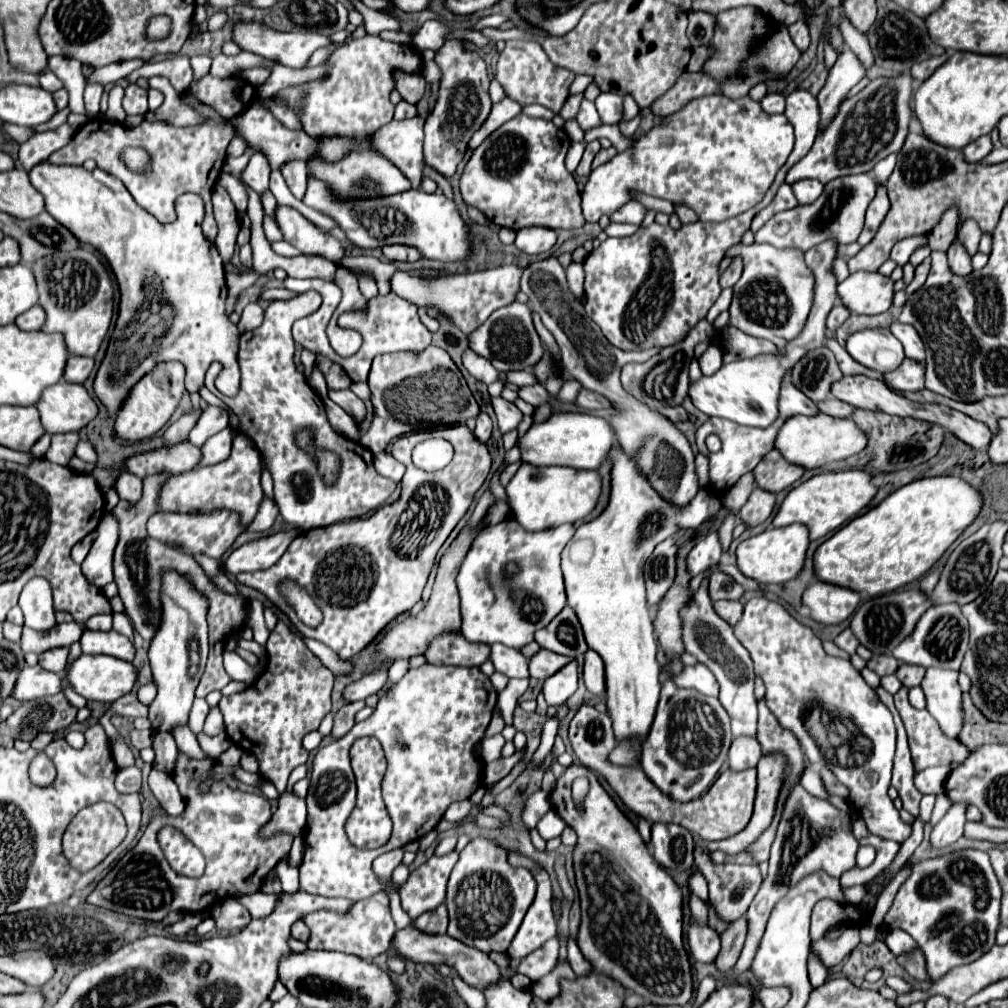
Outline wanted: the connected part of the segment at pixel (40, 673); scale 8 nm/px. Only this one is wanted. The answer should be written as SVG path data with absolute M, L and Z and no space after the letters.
M27 666L25 670L21 670L17 678L11 698L27 702L43 698L45 694L47 696L57 694L59 690L61 690L61 678L57 674L47 674L45 670L41 670L41 666Z

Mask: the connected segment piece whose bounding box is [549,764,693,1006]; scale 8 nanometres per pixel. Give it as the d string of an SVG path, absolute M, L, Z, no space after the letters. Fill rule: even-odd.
M571 764L557 778L549 794L553 810L575 830L577 844L573 848L573 868L577 890L581 898L581 924L577 932L577 944L593 970L619 980L627 990L643 996L655 1006L687 1004L693 998L693 974L689 952L683 940L683 892L673 878L655 862L647 844L641 840L637 828L623 816L611 796L601 788L597 776L585 766ZM577 776L587 776L589 792L583 798L583 810L579 810L571 798L571 782Z

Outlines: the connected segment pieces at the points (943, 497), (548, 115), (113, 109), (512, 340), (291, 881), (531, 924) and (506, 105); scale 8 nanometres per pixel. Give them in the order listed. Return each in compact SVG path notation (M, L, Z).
M957 476L909 482L825 540L815 552L815 576L869 596L893 592L925 576L979 510L981 494Z
M531 104L531 106L525 106L523 108L523 114L531 116L531 118L545 118L545 120L553 120L553 112L549 112L545 106L539 106L539 104Z
M115 84L109 92L109 108L103 114L107 120L113 120L113 122L123 122L125 120L127 114L121 110L121 98L123 98L123 86Z
M513 302L511 306L495 310L495 314L491 314L491 318L487 318L485 324L481 324L475 332L469 334L469 348L479 356L487 358L499 372L533 370L545 354L543 342L533 324L531 308L521 302Z
M285 858L277 864L277 874L279 874L279 880L281 880L283 892L293 894L293 892L299 890L299 872L297 872L297 868L289 868L285 864Z
M519 852L509 854L509 862L513 866L523 866L531 870L533 878L537 880L537 898L529 906L525 920L519 928L519 934L515 936L515 942L511 942L511 950L507 950L509 958L525 958L533 950L541 948L549 938L557 936L551 910L551 882L549 874L543 868L537 868L531 858L525 858Z
M509 98L493 104L493 110L487 118L487 122L483 124L483 128L471 138L469 142L469 150L475 150L491 132L495 132L499 126L503 126L503 122L509 122L511 118L515 118L517 114L521 114L521 106L517 102L511 102Z

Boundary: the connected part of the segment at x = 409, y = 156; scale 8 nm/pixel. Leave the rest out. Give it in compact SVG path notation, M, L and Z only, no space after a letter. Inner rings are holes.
M421 116L409 120L393 120L373 134L371 144L385 158L389 158L413 184L421 186L423 180L423 124Z

